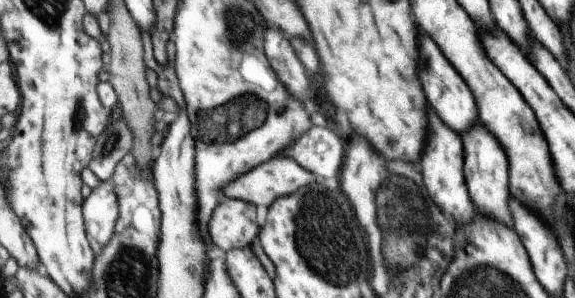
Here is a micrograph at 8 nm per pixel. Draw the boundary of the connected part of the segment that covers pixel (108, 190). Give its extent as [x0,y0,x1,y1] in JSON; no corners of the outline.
[82,181,119,255]

